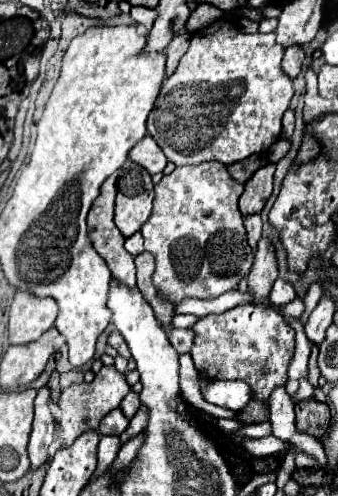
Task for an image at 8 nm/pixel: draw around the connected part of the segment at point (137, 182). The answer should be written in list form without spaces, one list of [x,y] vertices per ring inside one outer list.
[[[127,161],[121,167],[117,179],[117,203],[115,203],[115,225],[123,237],[137,233],[151,215],[153,183],[151,175],[137,163]]]

